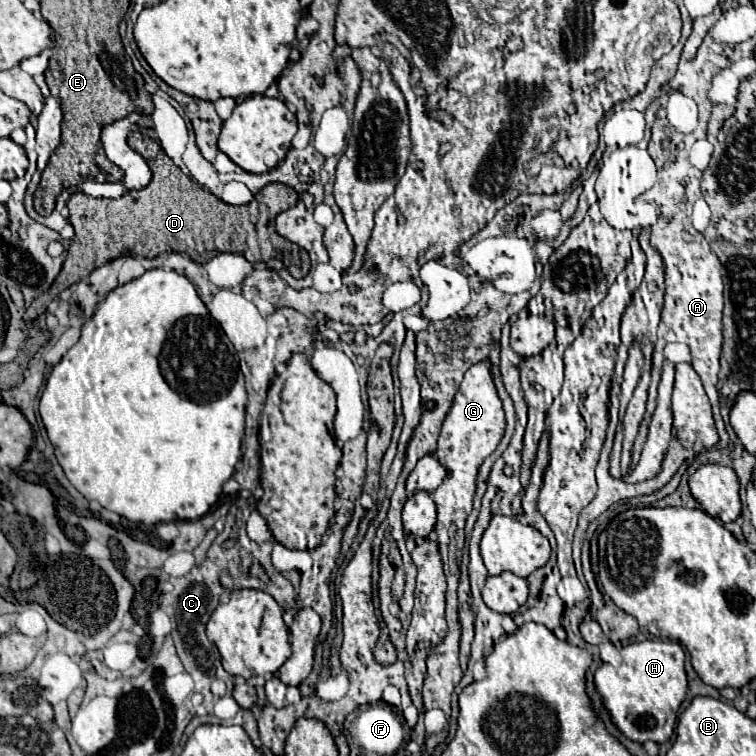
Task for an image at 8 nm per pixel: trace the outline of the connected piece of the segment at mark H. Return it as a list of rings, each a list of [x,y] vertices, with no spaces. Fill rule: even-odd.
[[[645,640],[629,644],[621,650],[621,656],[623,662],[617,668],[611,664],[603,664],[595,672],[597,690],[603,696],[603,702],[609,708],[613,722],[627,738],[635,742],[667,742],[675,730],[677,712],[687,694],[685,652],[681,644]]]

